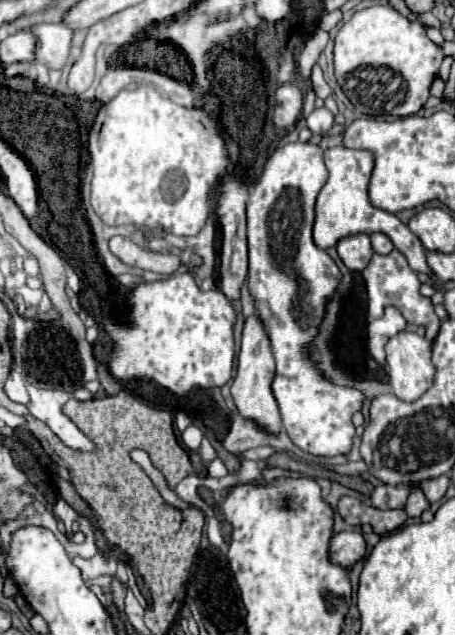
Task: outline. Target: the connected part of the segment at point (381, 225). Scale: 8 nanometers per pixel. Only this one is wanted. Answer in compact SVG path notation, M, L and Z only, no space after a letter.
M344 145L326 149L324 155L326 167L328 167L328 181L322 187L322 191L318 193L318 201L316 201L316 221L314 221L314 243L320 249L328 249L334 247L342 237L354 235L354 233L384 233L390 237L390 241L394 243L394 247L406 255L410 267L418 273L426 273L432 275L430 269L426 269L426 257L424 257L424 247L418 241L418 237L408 229L408 225L404 225L396 215L382 211L378 207L374 207L368 201L368 181L370 181L370 173L374 169L374 155L366 149L350 149Z

